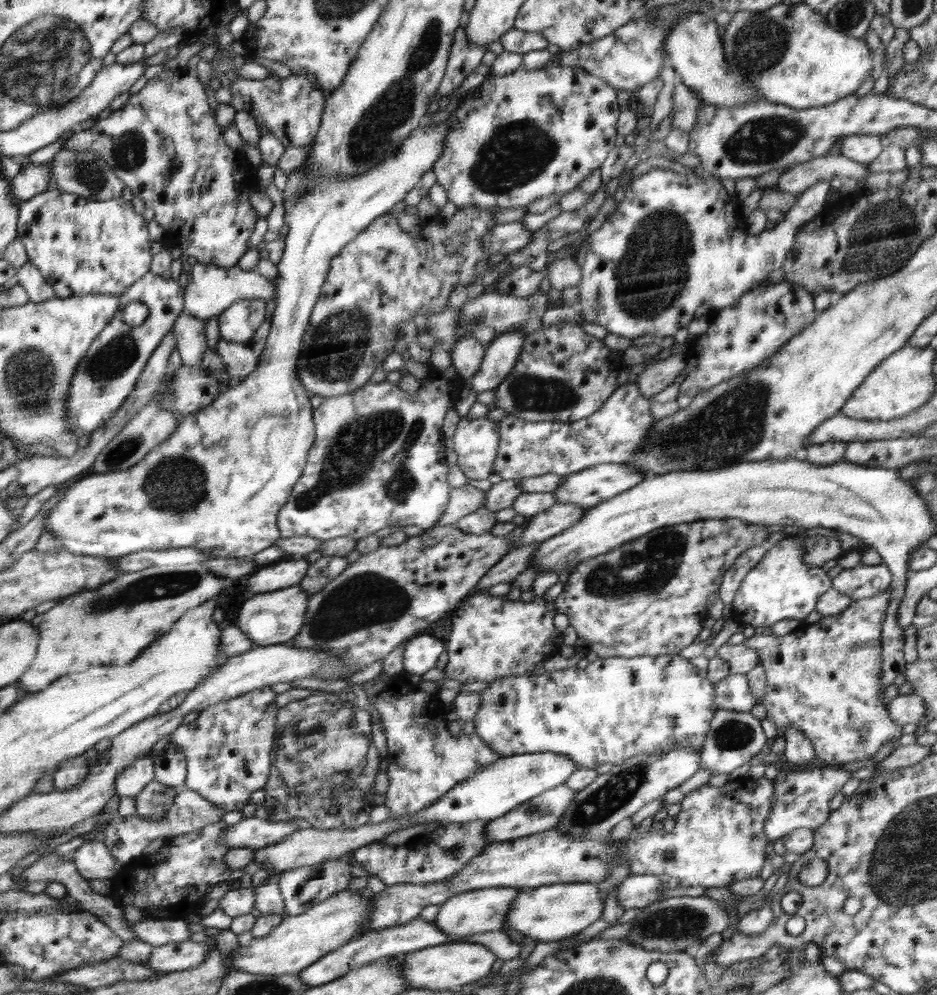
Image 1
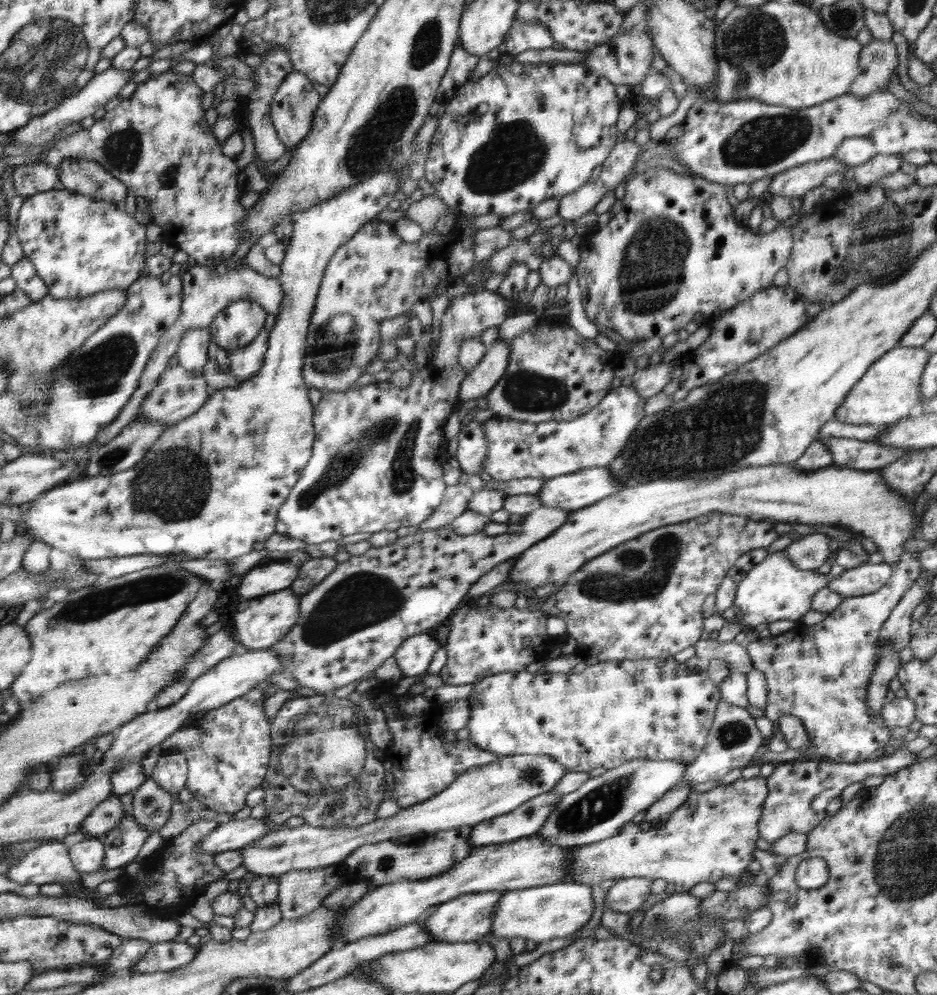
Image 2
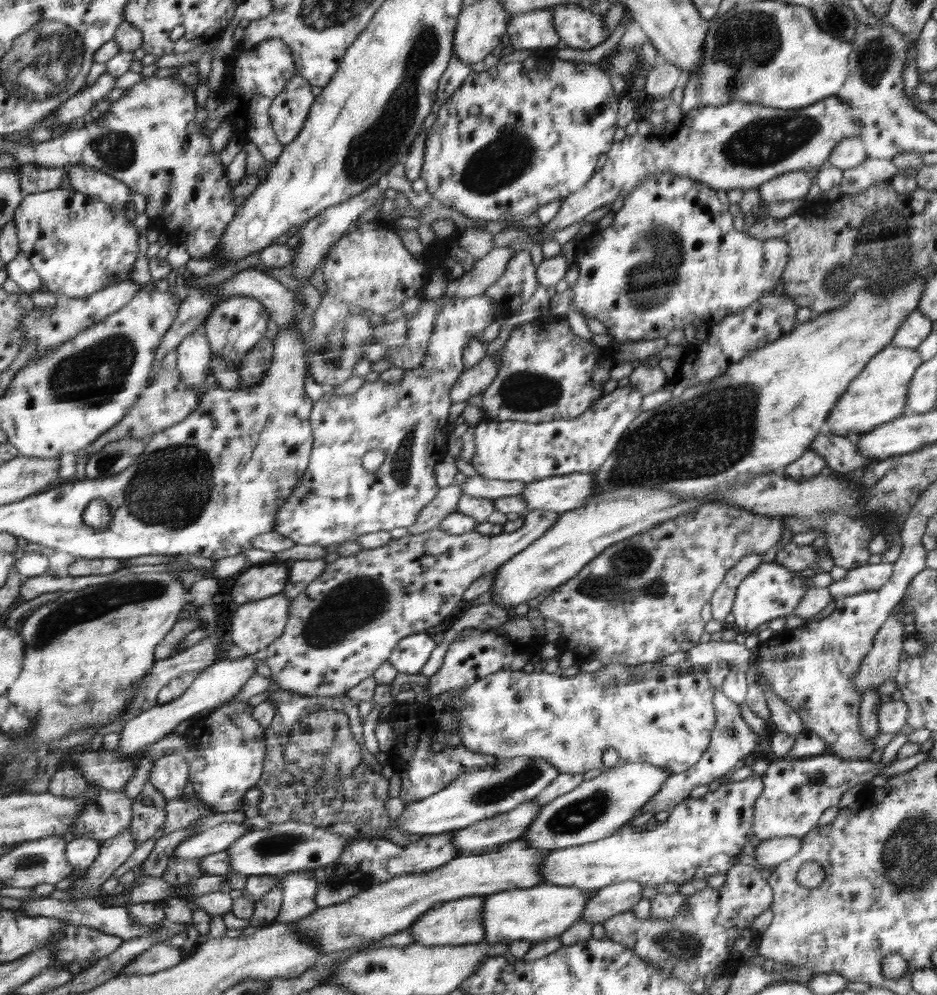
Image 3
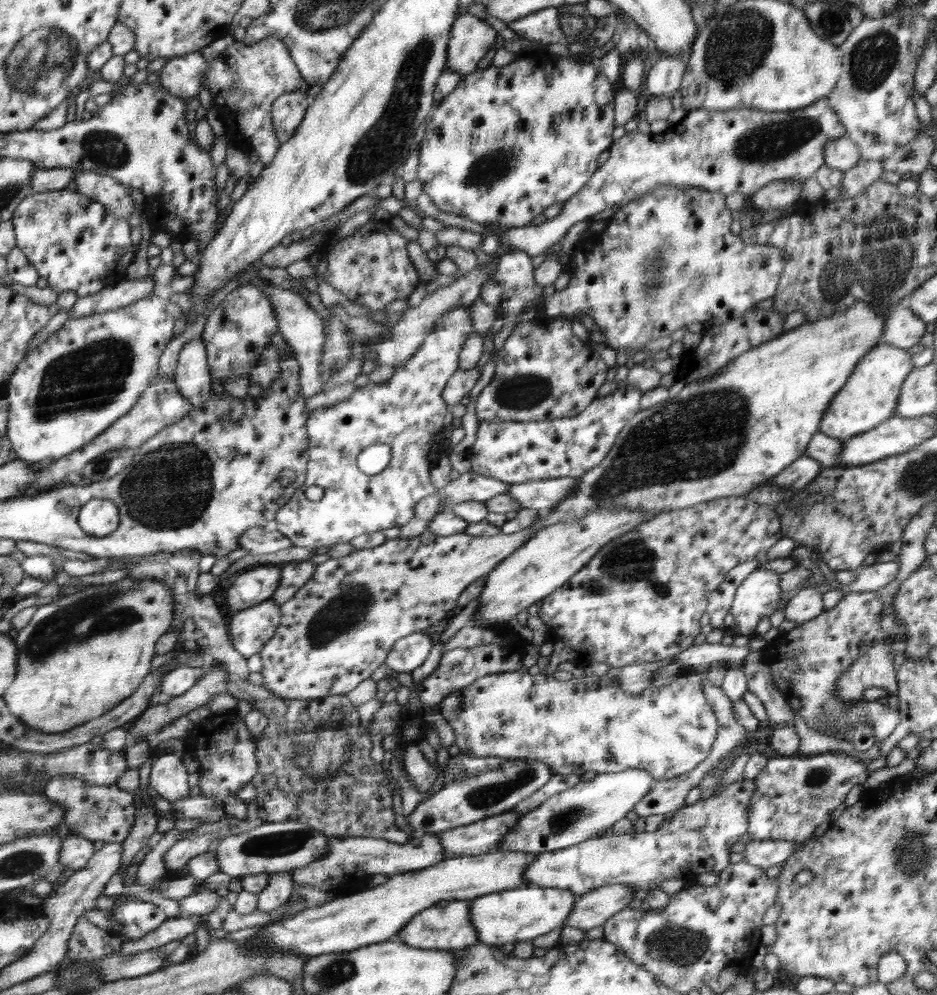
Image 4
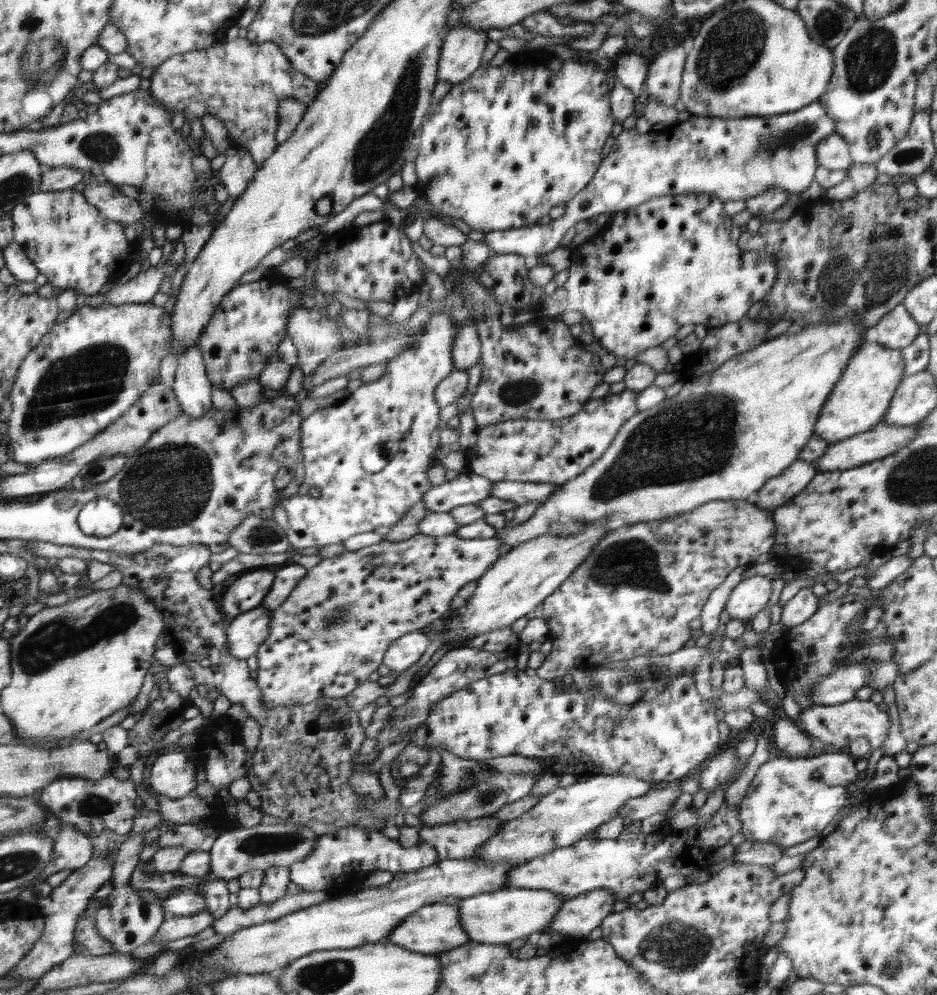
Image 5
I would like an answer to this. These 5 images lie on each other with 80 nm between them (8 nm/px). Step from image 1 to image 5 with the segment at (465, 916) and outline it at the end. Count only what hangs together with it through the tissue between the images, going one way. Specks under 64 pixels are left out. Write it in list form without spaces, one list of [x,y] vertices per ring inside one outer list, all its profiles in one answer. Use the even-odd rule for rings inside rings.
[[[442,902],[427,904],[426,907],[419,908],[410,918],[404,919],[387,936],[385,941],[408,949],[408,951],[434,955],[463,947],[464,944],[471,941],[471,938],[463,931],[462,918],[459,916],[459,903],[458,905],[446,905],[446,903]]]

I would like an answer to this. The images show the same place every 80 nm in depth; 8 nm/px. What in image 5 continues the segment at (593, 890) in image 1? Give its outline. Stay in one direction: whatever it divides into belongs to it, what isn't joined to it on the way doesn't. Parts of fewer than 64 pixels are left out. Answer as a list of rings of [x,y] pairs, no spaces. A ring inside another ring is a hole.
[[[505,888],[500,891],[463,898],[459,901],[459,916],[463,931],[471,941],[487,944],[509,944],[518,938],[536,938],[544,932],[547,924],[562,903],[566,901],[561,894],[548,890],[528,888]]]

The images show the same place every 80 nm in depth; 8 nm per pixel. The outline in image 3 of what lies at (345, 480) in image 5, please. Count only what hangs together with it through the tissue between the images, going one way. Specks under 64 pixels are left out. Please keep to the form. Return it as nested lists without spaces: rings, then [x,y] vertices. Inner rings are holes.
[[[485,293],[451,300],[435,320],[435,328],[420,368],[405,370],[404,378],[399,383],[379,380],[364,383],[350,396],[335,395],[334,388],[323,385],[324,394],[314,402],[310,416],[314,432],[312,456],[299,486],[278,512],[273,529],[293,540],[296,545],[327,547],[336,542],[350,541],[354,536],[412,526],[423,508],[438,495],[436,466],[450,459],[448,444],[452,444],[450,437],[453,437],[453,432],[449,428],[453,425],[452,405],[456,404],[452,403],[451,392],[456,380],[466,369],[463,365],[464,347],[482,335],[496,320],[494,312],[498,308]],[[375,448],[384,449],[386,459],[378,471],[368,472],[362,468],[362,456]]]

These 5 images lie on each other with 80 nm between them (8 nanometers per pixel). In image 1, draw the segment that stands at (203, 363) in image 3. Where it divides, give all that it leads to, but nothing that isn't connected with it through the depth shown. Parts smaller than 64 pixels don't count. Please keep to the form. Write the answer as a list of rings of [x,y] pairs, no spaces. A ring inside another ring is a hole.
[[[183,311],[179,316],[172,334],[176,338],[178,354],[182,357],[183,365],[195,366],[202,361],[202,355],[208,347],[206,338],[206,322],[198,320]]]

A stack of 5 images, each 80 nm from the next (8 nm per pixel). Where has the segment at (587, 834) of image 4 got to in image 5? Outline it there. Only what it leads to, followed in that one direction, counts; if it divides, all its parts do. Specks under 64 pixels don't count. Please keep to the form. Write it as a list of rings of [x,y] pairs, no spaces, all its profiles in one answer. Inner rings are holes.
[[[627,774],[596,775],[582,777],[566,788],[558,788],[542,796],[538,804],[519,818],[506,821],[496,836],[478,852],[474,859],[485,862],[521,862],[548,855],[558,848],[572,847],[583,839],[592,839],[594,830],[604,822],[618,817],[618,810],[626,800],[644,796],[652,787],[646,780]]]

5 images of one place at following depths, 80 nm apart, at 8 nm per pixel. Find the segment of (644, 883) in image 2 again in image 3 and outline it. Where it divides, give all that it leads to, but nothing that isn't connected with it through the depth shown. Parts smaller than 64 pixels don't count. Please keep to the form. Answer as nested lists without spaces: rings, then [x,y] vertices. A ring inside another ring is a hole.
[[[626,880],[608,887],[598,889],[594,896],[588,899],[587,906],[581,914],[581,919],[590,924],[602,924],[614,918],[640,902],[644,887],[636,880]]]

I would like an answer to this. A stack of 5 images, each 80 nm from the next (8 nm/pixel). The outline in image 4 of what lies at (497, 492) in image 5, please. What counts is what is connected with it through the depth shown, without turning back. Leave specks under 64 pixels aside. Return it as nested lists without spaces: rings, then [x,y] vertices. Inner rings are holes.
[[[580,478],[541,479],[528,483],[512,483],[507,494],[524,508],[547,512],[575,491]]]

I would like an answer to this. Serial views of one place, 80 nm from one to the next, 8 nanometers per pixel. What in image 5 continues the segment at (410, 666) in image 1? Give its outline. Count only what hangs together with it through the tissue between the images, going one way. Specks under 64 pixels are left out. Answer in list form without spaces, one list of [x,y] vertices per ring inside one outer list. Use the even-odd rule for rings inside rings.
[[[422,631],[411,632],[396,639],[383,656],[384,666],[393,671],[398,670],[398,673],[410,668],[420,660],[420,656],[426,650],[426,644],[428,644],[428,638]]]

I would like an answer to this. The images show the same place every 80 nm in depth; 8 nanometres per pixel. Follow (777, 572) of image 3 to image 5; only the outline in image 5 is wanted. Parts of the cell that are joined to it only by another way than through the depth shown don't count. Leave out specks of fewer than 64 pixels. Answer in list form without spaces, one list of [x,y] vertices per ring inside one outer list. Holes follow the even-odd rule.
[[[759,574],[740,581],[732,589],[724,610],[732,619],[738,618],[749,628],[752,618],[764,610],[770,600],[771,582],[772,575],[760,576]]]

